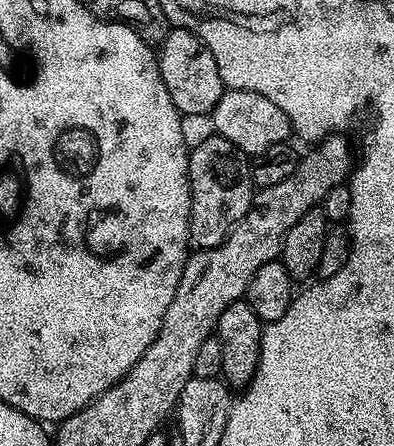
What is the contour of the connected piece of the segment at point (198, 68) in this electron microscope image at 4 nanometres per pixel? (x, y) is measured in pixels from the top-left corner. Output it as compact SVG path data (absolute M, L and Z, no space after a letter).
M173 27L165 35L165 40L159 45L157 64L163 77L163 85L167 85L167 93L171 93L171 101L175 109L182 116L205 115L208 116L215 109L215 105L221 100L227 88L225 82L219 77L219 65L215 65L215 57L211 57L211 49L207 49L205 42L194 31L188 31L182 27Z

